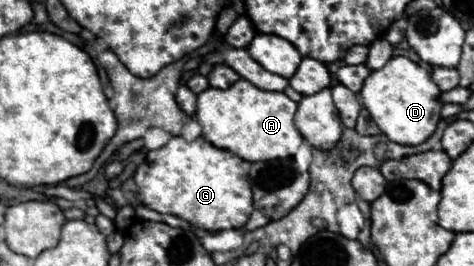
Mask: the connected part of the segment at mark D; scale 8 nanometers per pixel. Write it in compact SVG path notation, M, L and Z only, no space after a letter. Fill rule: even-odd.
M392 57L380 71L372 71L360 91L364 107L380 127L380 131L394 143L420 145L434 131L440 121L440 89L430 73L406 57Z

